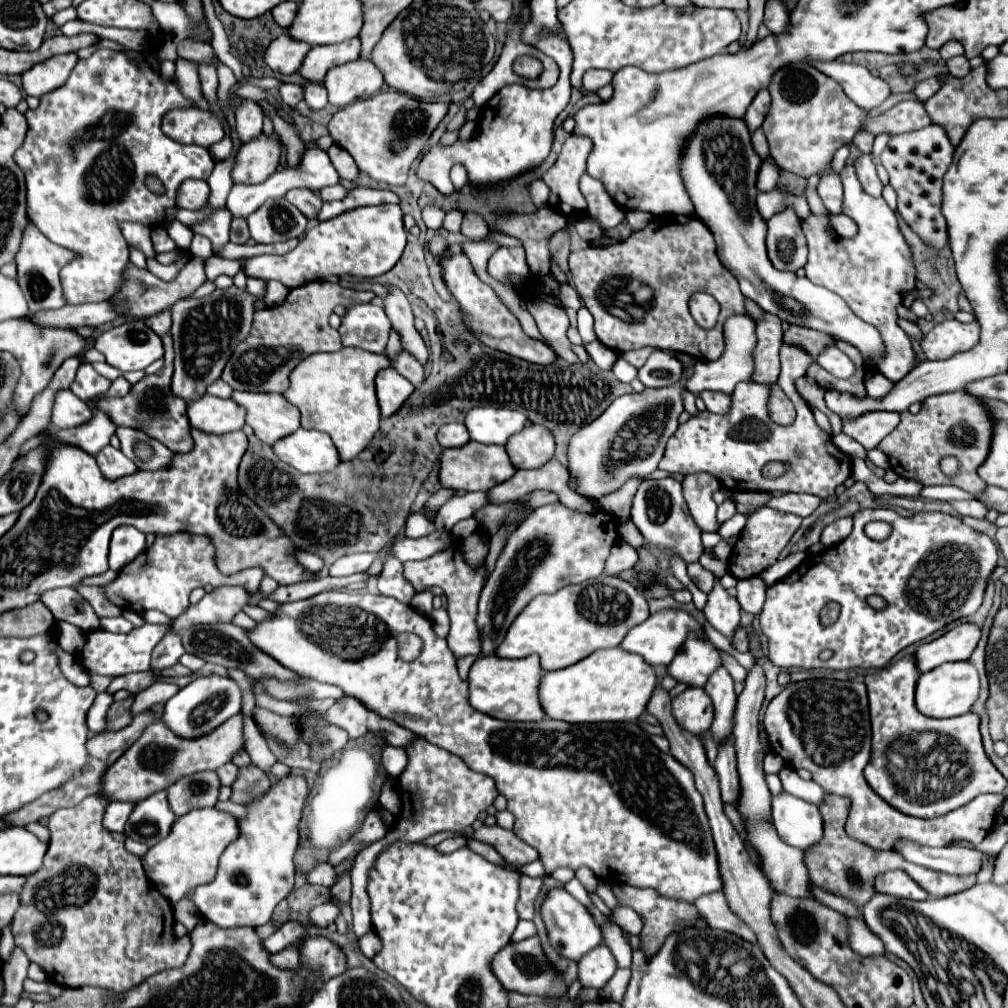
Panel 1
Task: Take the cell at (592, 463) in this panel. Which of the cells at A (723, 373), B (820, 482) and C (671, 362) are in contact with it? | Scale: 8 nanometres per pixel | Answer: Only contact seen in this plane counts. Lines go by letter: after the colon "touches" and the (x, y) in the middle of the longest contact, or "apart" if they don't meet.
A: touches (686, 379)
B: touches (666, 446)
C: touches (668, 386)

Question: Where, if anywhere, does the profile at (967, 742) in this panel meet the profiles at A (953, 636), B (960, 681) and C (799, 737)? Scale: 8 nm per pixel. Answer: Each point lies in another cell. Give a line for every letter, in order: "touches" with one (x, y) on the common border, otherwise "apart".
A: touches (916, 663)
B: touches (928, 715)
C: touches (879, 795)

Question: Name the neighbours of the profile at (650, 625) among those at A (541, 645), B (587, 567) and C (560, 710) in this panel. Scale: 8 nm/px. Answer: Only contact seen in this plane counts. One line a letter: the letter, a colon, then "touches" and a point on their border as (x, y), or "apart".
A: touches (632, 627)
B: apart
C: touches (639, 655)

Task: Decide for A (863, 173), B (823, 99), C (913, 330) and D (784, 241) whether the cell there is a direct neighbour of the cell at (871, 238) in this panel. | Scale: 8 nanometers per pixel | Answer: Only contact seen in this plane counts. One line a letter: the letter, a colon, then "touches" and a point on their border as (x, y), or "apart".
A: touches (861, 184)
B: touches (842, 192)
C: touches (902, 328)
D: touches (806, 243)

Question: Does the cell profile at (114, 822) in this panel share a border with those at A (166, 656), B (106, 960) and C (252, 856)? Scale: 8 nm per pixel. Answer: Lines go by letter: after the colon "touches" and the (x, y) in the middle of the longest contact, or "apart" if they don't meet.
A: apart
B: touches (103, 822)
C: apart

